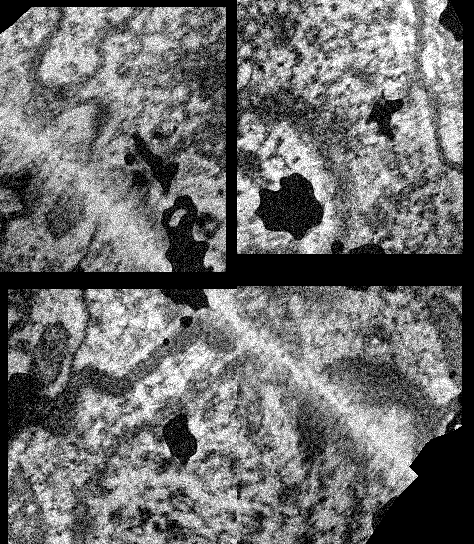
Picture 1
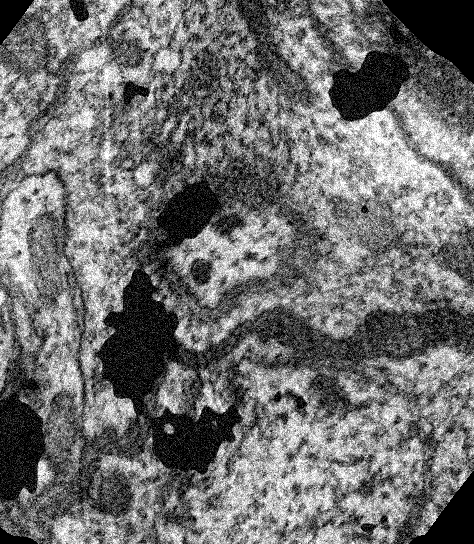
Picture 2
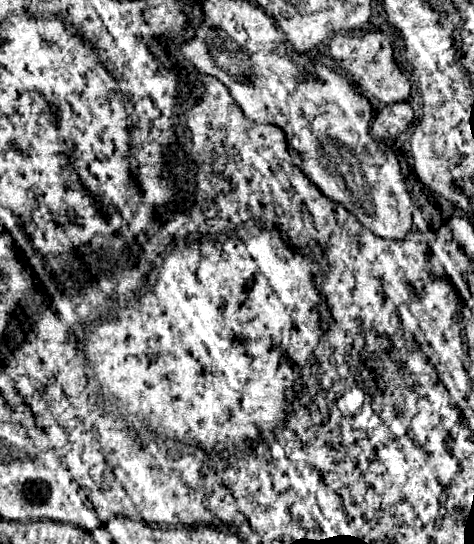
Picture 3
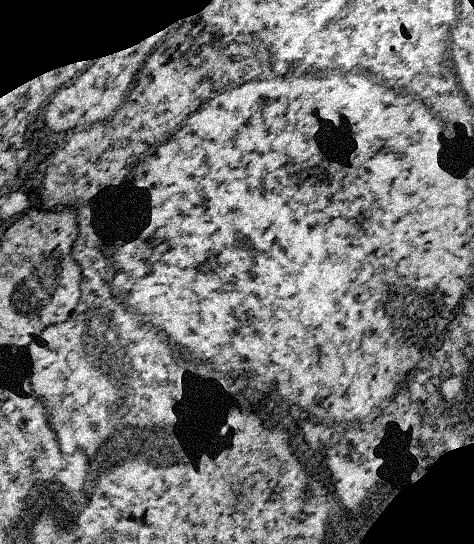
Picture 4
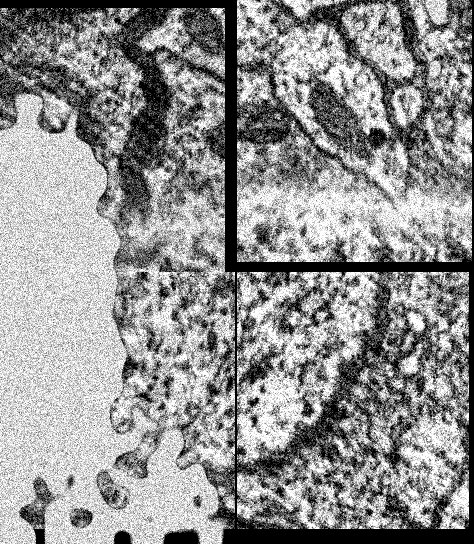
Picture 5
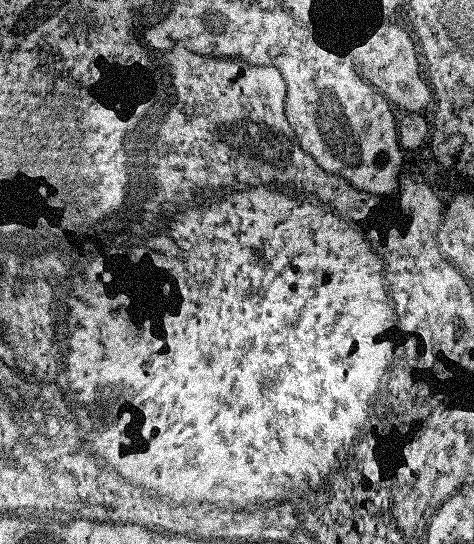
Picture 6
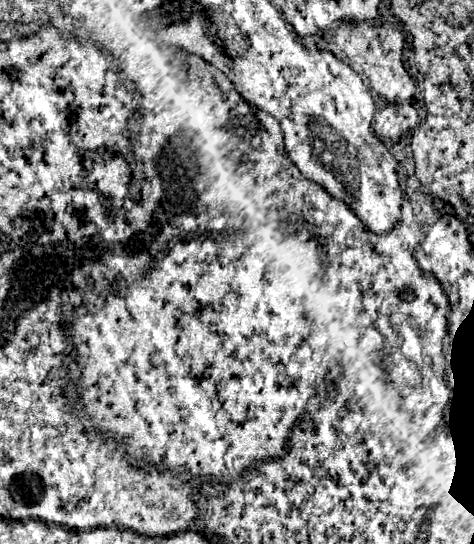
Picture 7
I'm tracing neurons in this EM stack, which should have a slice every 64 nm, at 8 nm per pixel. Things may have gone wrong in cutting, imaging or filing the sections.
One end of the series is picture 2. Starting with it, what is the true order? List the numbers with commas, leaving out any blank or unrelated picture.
2, 1, 3, 7, 5, 6, 4

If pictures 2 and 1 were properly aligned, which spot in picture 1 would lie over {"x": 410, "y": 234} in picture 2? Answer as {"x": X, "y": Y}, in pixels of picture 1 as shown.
{"x": 405, "y": 228}

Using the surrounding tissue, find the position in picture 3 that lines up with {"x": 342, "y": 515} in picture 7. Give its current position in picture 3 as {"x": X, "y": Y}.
{"x": 353, "y": 496}

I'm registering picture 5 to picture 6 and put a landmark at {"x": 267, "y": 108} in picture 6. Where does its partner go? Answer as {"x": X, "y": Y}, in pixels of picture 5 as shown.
{"x": 257, "y": 92}

